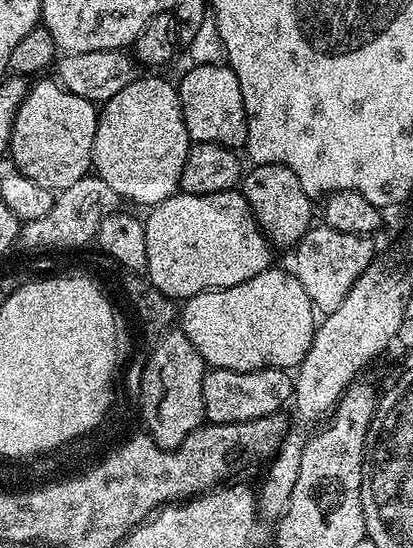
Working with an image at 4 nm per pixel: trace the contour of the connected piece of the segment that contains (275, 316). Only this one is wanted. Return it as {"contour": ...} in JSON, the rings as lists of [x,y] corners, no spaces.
{"contour":[[[271,266],[263,274],[255,274],[255,278],[247,282],[239,282],[239,286],[227,286],[219,290],[195,294],[192,304],[186,309],[180,309],[180,331],[193,337],[195,350],[199,350],[199,354],[205,359],[209,368],[240,372],[250,372],[260,368],[293,370],[303,362],[304,356],[311,350],[313,334],[318,328],[318,321],[313,320],[315,309],[311,298],[307,298],[307,290],[303,290],[302,284],[299,283],[299,278],[294,276],[292,271],[285,269],[284,272],[277,267]]]}

